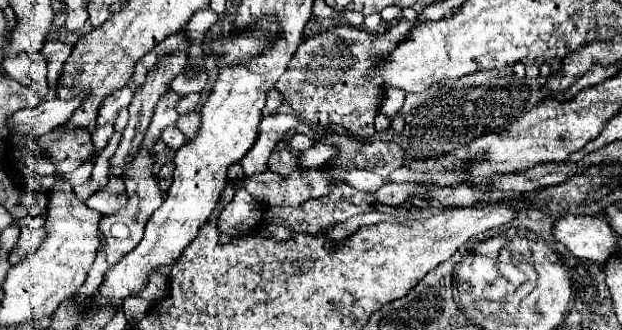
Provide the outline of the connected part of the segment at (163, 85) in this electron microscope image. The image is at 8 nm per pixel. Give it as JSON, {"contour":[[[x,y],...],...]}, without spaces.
{"contour":[[[172,51],[172,53],[164,55],[162,61],[160,61],[156,67],[152,67],[152,69],[148,71],[144,85],[132,89],[132,91],[134,91],[134,99],[132,99],[132,105],[128,107],[128,111],[130,111],[130,121],[128,121],[126,131],[122,133],[122,139],[120,139],[120,145],[118,145],[116,153],[114,153],[112,159],[110,159],[110,165],[112,165],[110,171],[112,171],[112,173],[122,175],[124,165],[128,165],[128,163],[134,159],[136,151],[140,149],[140,141],[142,141],[142,137],[146,135],[146,129],[148,129],[148,123],[150,123],[150,119],[152,119],[152,113],[154,113],[154,109],[156,109],[158,99],[168,91],[168,85],[170,85],[172,79],[180,73],[180,67],[184,67],[184,63],[188,63],[186,59],[188,59],[186,51]]]}

